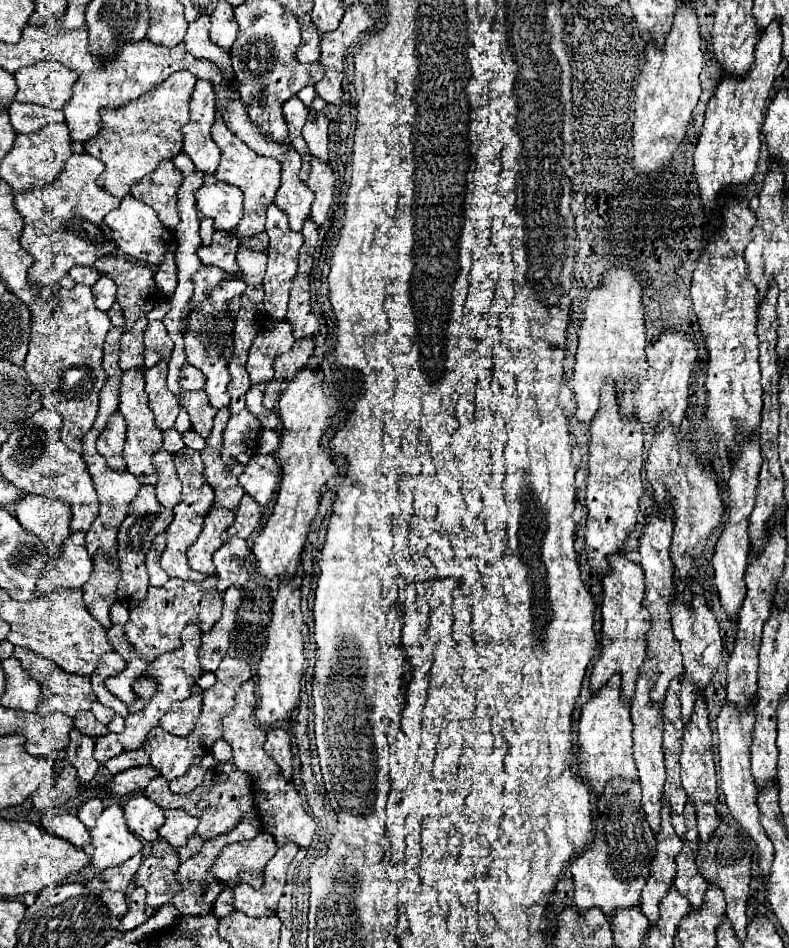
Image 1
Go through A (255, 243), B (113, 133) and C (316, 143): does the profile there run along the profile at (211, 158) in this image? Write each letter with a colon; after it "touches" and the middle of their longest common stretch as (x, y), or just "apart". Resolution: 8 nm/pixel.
A: apart
B: touches (188, 116)
C: apart

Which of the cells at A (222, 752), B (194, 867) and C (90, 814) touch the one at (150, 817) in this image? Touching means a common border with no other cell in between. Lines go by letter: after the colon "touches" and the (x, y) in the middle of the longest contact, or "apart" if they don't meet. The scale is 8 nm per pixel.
A: apart
B: apart
C: apart

